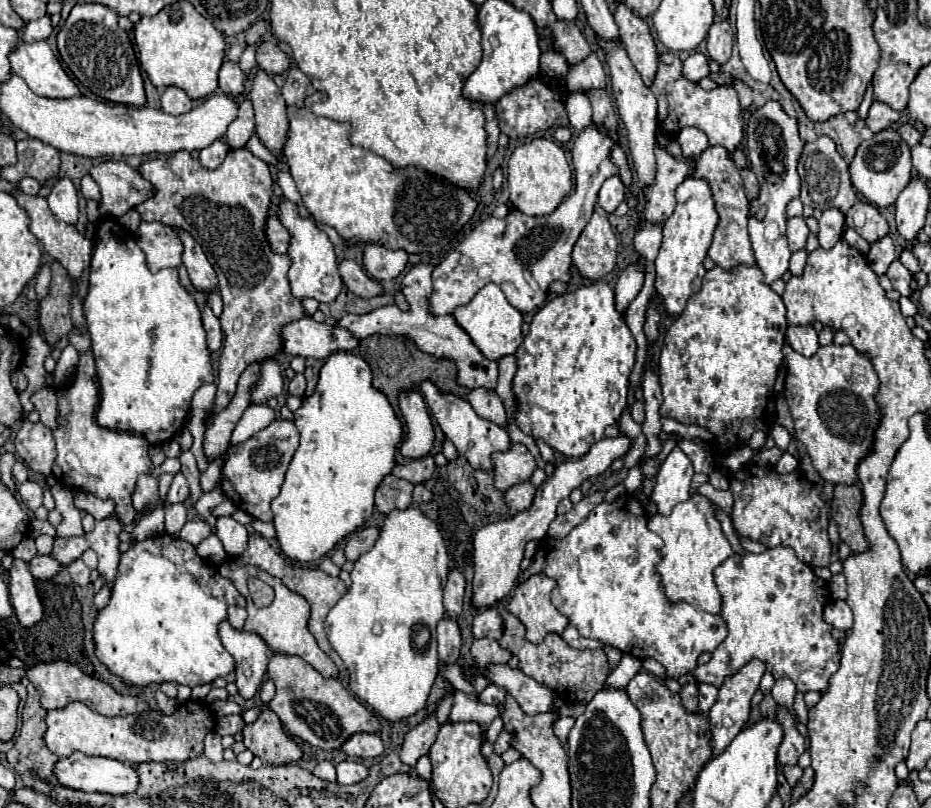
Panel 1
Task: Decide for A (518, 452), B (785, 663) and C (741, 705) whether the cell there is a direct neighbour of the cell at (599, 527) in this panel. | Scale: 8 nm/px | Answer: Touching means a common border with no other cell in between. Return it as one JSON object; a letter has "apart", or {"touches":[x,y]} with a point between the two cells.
{"A":"apart","B":{"touches":[727,631]},"C":"apart"}

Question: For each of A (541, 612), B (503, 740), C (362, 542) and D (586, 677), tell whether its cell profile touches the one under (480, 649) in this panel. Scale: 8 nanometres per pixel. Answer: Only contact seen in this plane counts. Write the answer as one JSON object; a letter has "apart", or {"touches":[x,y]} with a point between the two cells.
{"A":"apart","B":"apart","C":"apart","D":{"touches":[504,647]}}

